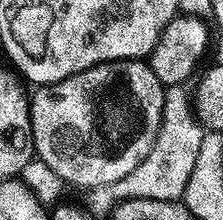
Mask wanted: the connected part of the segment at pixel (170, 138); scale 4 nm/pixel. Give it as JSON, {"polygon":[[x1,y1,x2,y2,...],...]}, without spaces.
{"polygon":[[169,84,164,90,164,109,160,119,160,129,154,138,154,146,150,146,150,154,126,174,118,182,107,185,103,189,102,195,111,202,121,202,123,200,175,200,179,201,186,190,186,182,190,182,190,174,194,174,194,162,198,162,198,150,202,146,202,138,205,129,201,128,196,113,192,111,190,92,184,84]]}

